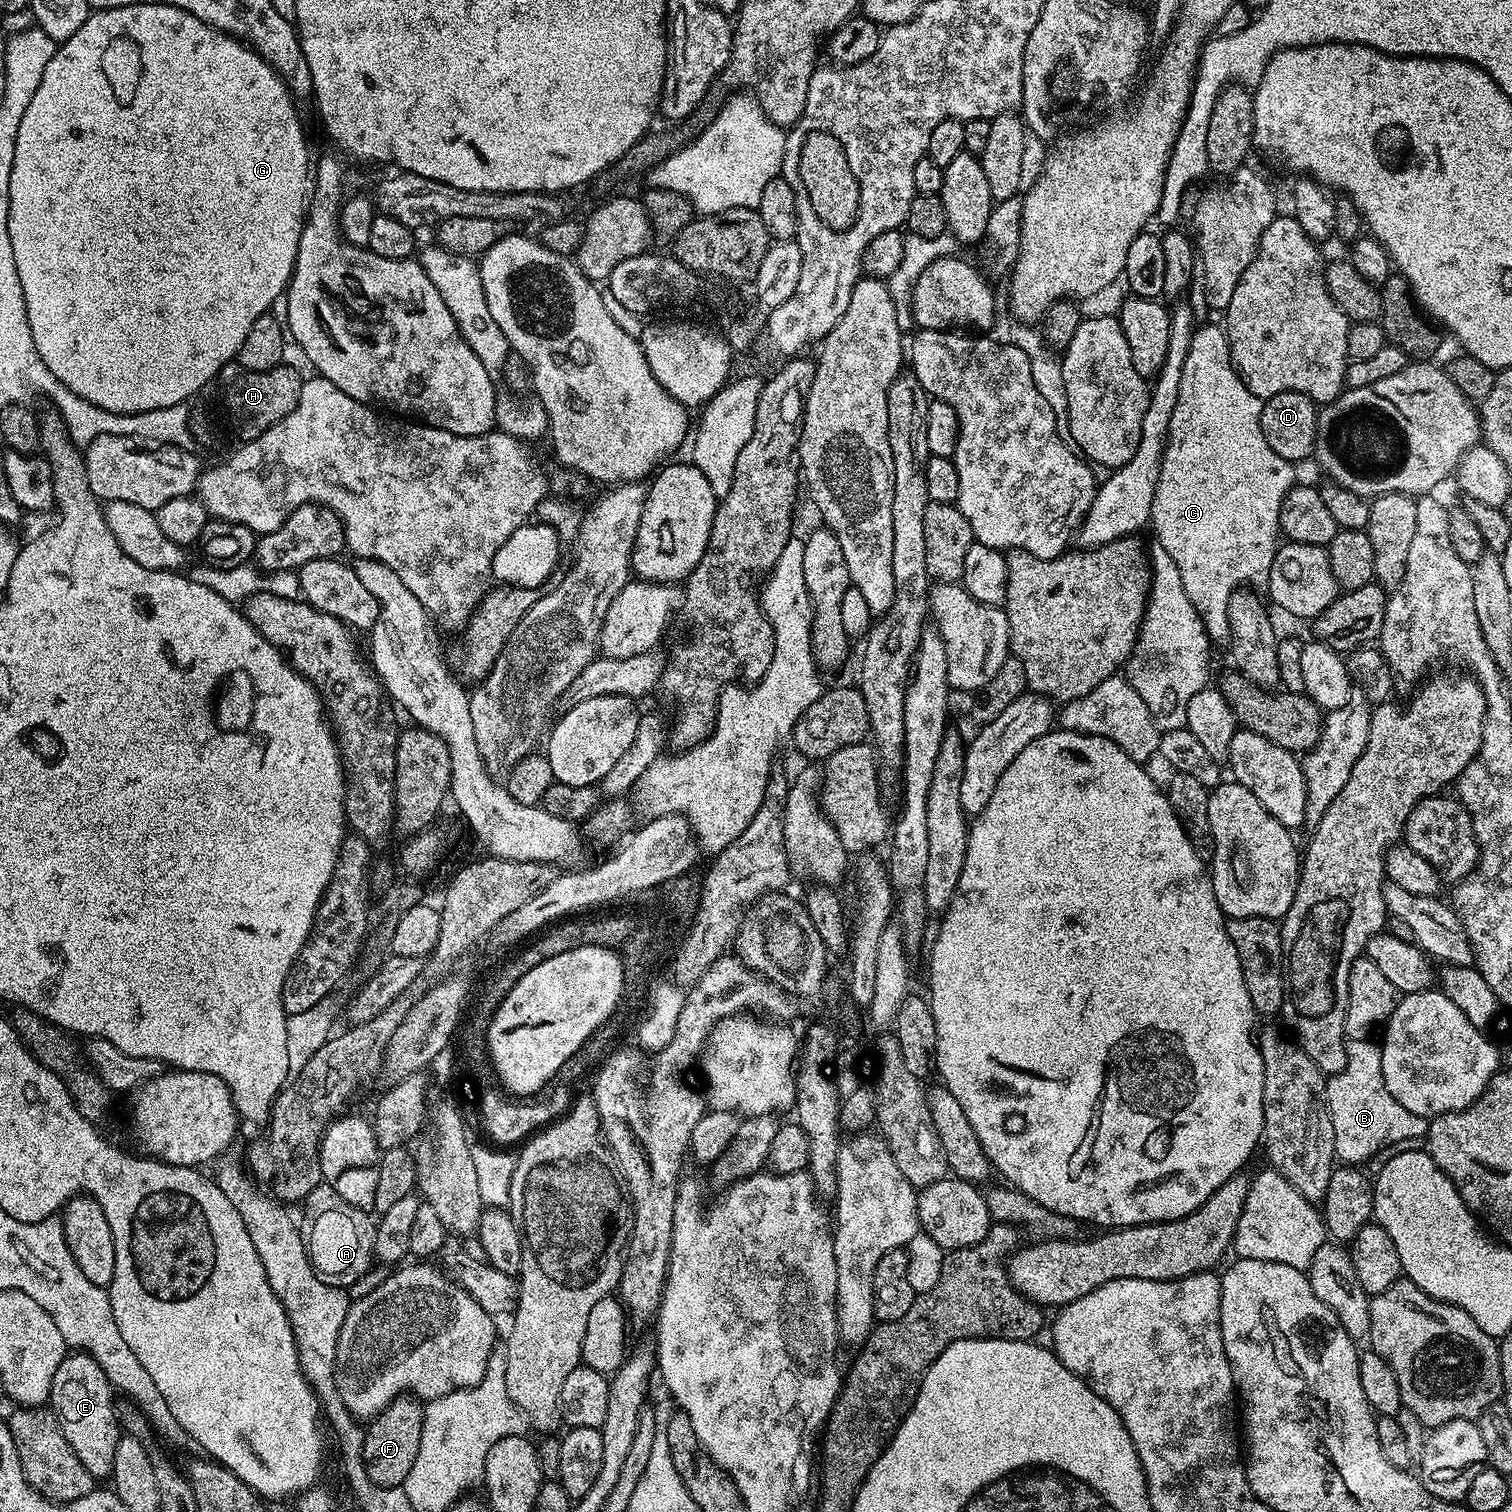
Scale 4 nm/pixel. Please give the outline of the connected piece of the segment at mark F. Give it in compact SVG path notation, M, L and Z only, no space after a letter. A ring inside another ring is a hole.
M405 1394L399 1396L384 1412L378 1415L367 1425L364 1433L364 1462L366 1474L373 1483L387 1488L401 1487L410 1474L410 1466L414 1466L414 1458L418 1455L418 1442L422 1440L422 1418L424 1404Z

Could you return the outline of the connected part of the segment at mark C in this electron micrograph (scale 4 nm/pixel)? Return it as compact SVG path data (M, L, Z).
M1219 330L1212 336L1212 404L1188 404L1181 402L1174 406L1174 418L1170 418L1170 430L1168 431L1168 445L1162 458L1162 470L1158 474L1158 486L1154 494L1154 506L1150 521L1150 532L1153 532L1155 543L1166 546L1166 554L1174 558L1178 565L1178 571L1182 573L1182 586L1186 586L1186 598L1194 602L1194 610L1198 610L1198 618L1202 618L1202 626L1206 626L1208 639L1213 642L1228 640L1228 607L1230 598L1245 586L1252 586L1255 580L1267 581L1270 574L1270 566L1276 557L1278 541L1281 539L1280 511L1286 494L1297 483L1298 477L1294 469L1293 461L1282 458L1270 450L1270 442L1266 442L1266 434L1262 434L1262 410L1264 400L1256 396L1244 385L1236 369L1232 367L1230 359L1230 346L1228 345L1227 331Z

